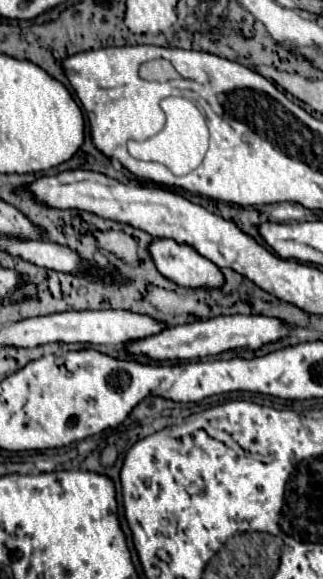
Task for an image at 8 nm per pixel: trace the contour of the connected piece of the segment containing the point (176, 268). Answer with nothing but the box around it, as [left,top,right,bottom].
[148,238,224,288]

